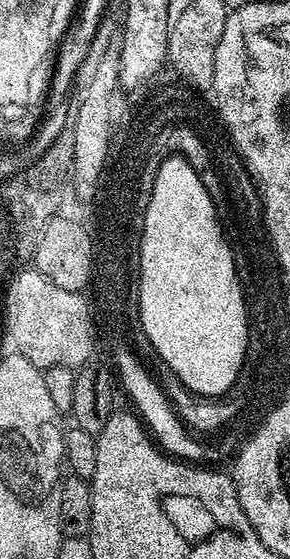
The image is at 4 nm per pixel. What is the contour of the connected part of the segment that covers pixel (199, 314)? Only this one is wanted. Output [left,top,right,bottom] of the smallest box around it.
[140,155,248,397]

